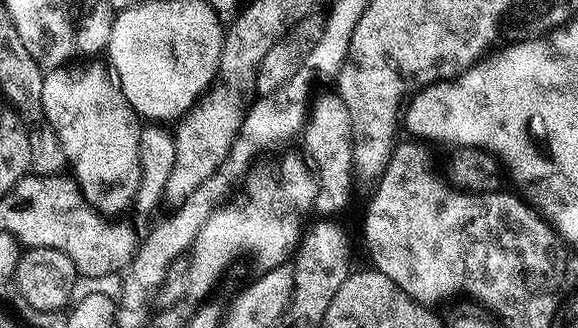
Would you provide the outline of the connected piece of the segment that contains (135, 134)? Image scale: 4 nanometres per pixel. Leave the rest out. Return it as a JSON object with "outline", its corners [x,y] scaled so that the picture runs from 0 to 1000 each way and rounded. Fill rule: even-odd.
{"outline":[[[131,189],[78,216],[73,317],[106,427],[123,534],[149,588],[154,622],[171,625],[171,610],[194,622],[201,610],[204,631],[223,631],[240,576],[246,390],[235,381],[237,348],[208,284],[199,241],[159,192],[166,189]],[[171,582],[180,588],[173,598]]]}

